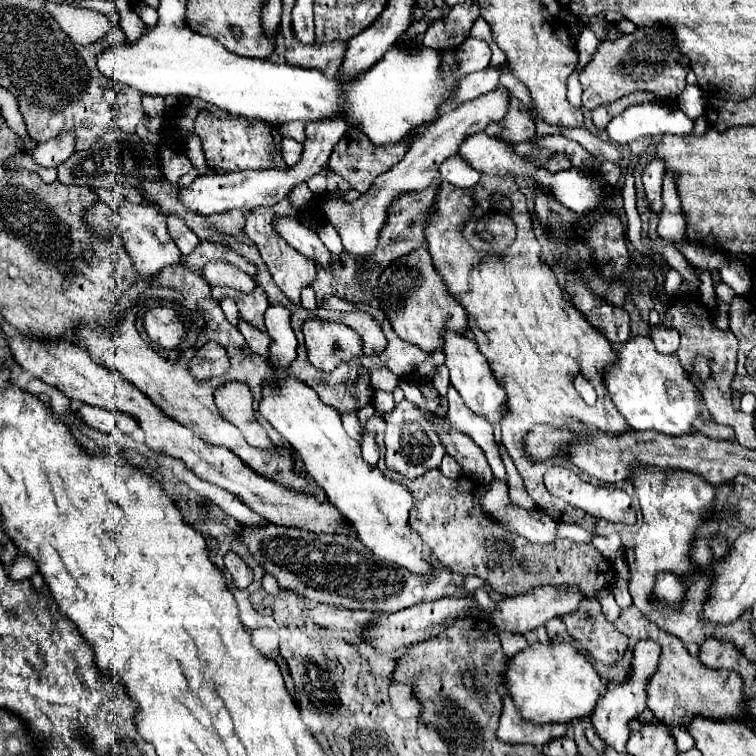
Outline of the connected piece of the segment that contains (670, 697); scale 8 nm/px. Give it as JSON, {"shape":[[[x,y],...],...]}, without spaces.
{"shape":[[[629,606],[621,612],[621,616],[615,622],[615,628],[619,632],[623,632],[625,636],[629,636],[629,648],[625,652],[625,656],[615,662],[615,664],[597,664],[595,660],[591,662],[601,678],[609,680],[609,682],[621,682],[627,672],[629,672],[629,664],[631,664],[631,656],[633,656],[633,646],[641,640],[641,638],[651,638],[657,640],[663,648],[661,660],[659,660],[659,670],[655,672],[651,684],[649,684],[649,708],[653,710],[653,714],[661,720],[665,720],[667,724],[679,726],[679,728],[689,728],[691,720],[697,716],[703,718],[711,718],[711,720],[735,720],[735,722],[743,722],[747,726],[753,726],[755,722],[749,718],[749,714],[743,708],[745,702],[745,694],[743,694],[743,680],[739,672],[733,670],[713,670],[703,666],[695,656],[691,656],[685,648],[685,644],[663,632],[661,628],[657,628],[653,622],[649,622],[635,606]]]}

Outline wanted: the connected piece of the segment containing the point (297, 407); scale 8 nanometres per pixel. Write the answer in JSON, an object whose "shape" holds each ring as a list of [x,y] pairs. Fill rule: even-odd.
{"shape":[[[275,368],[275,382],[279,384],[279,392],[269,388],[263,390],[263,400],[259,404],[261,416],[267,418],[273,428],[295,448],[297,456],[307,468],[307,474],[317,480],[327,498],[345,514],[347,520],[353,522],[359,540],[373,550],[375,556],[395,562],[417,574],[427,574],[427,558],[431,558],[431,554],[425,550],[419,536],[407,526],[413,504],[411,492],[401,482],[387,478],[377,466],[371,466],[361,458],[359,442],[345,434],[339,412],[323,404],[317,392],[313,392],[301,380],[289,376],[285,368]]]}

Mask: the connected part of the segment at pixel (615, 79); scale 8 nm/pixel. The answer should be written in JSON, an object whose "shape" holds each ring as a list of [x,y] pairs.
{"shape":[[[629,34],[617,42],[601,42],[597,54],[579,76],[583,86],[583,108],[593,110],[599,104],[615,102],[623,94],[635,90],[649,90],[657,96],[677,98],[679,92],[687,86],[687,70],[677,62],[679,56],[681,54],[677,52],[673,38],[645,38]]]}

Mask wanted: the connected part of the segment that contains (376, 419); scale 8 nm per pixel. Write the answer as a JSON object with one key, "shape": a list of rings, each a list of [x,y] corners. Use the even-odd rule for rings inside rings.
{"shape":[[[373,415],[367,422],[364,432],[373,433],[375,438],[377,434],[385,434],[386,422],[383,417]]]}

